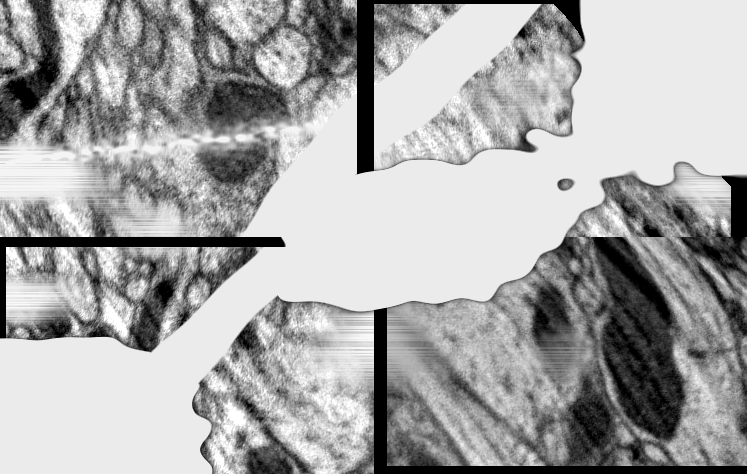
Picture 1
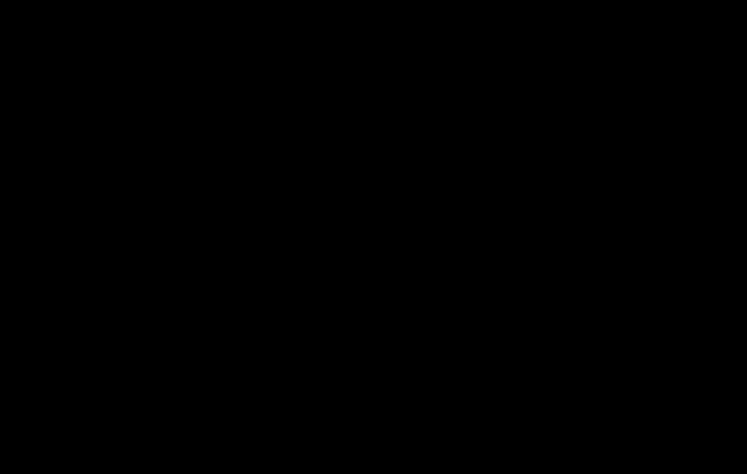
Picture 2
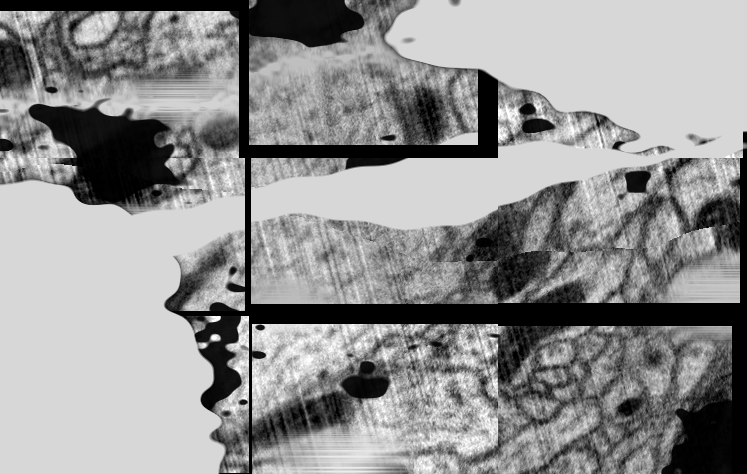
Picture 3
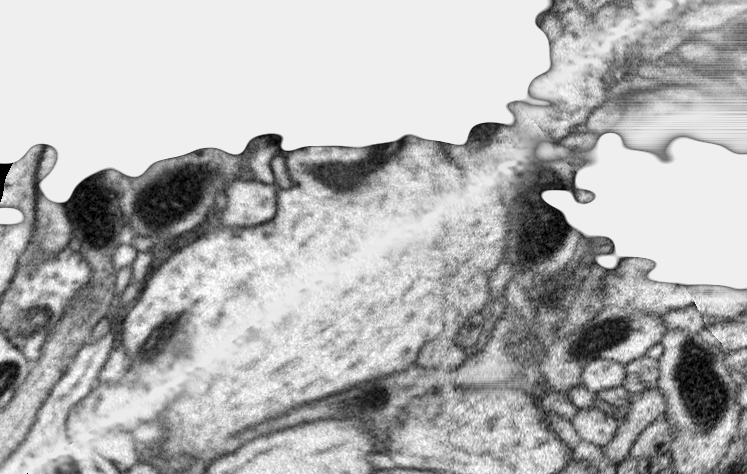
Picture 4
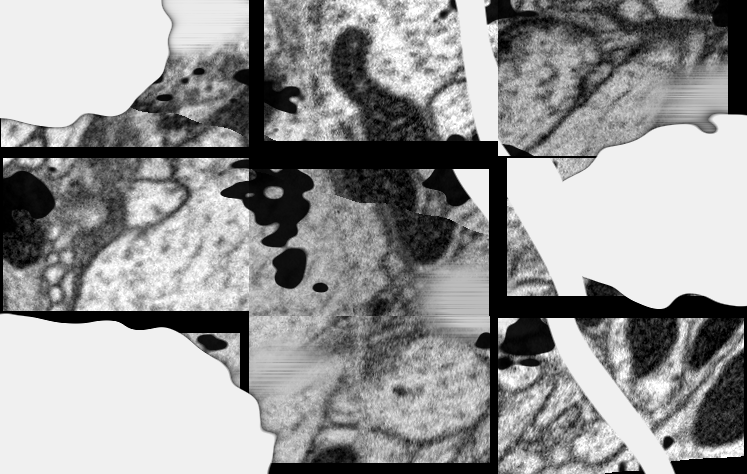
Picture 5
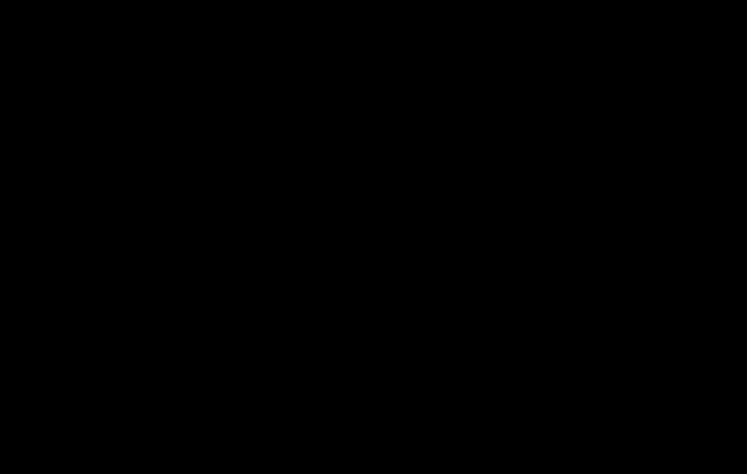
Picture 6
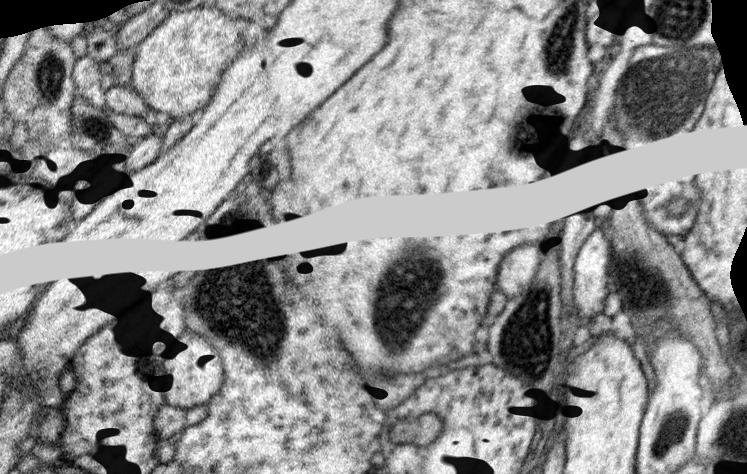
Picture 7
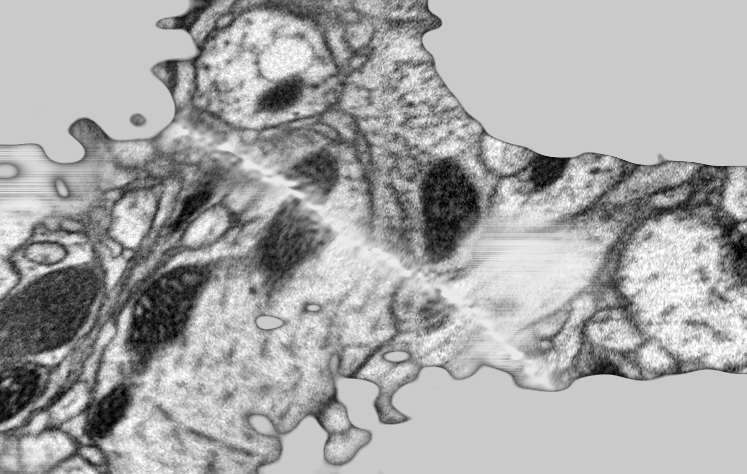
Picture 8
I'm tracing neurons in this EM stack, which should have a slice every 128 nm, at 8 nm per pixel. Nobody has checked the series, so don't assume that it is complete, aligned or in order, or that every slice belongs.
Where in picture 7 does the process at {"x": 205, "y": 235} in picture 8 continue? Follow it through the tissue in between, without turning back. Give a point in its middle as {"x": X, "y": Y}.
{"x": 518, "y": 267}

